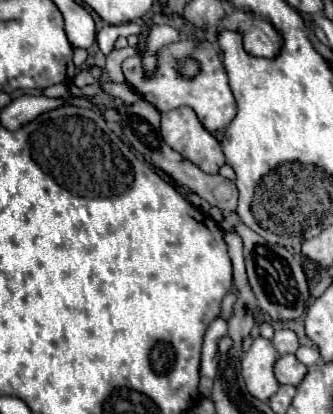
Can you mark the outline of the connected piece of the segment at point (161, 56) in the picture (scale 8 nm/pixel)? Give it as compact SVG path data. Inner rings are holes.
M180 38L178 42L166 44L158 50L158 68L152 76L146 76L146 72L140 68L140 64L128 60L122 66L122 72L126 76L126 84L134 88L136 94L140 94L146 102L150 102L158 112L168 112L178 106L190 106L206 130L222 130L230 120L236 116L236 102L232 96L232 90L228 86L228 76L224 76L224 66L218 56L218 50L208 40L198 38ZM186 60L196 60L200 64L200 70L194 78L188 78L178 72L178 64Z

